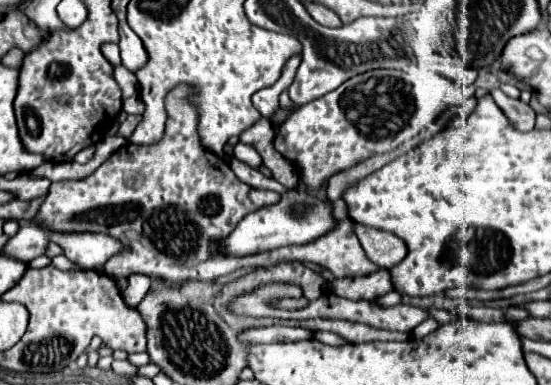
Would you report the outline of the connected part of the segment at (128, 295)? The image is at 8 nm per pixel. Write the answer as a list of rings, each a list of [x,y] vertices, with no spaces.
[[[132,274],[132,276],[128,276],[128,288],[122,292],[124,300],[130,306],[136,306],[136,298],[140,298],[140,292],[146,292],[148,288],[150,288],[150,276]]]

